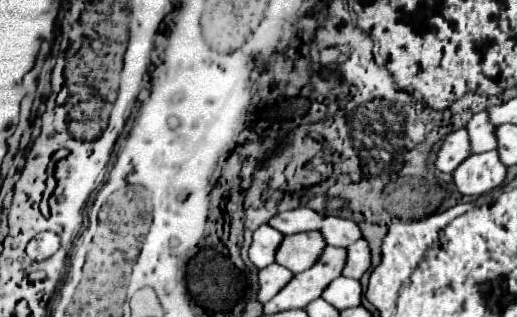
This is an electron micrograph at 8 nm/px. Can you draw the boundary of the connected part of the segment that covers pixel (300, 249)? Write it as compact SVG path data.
M319 231L287 235L277 249L277 263L293 273L301 273L317 263L321 249L325 249L325 237Z

